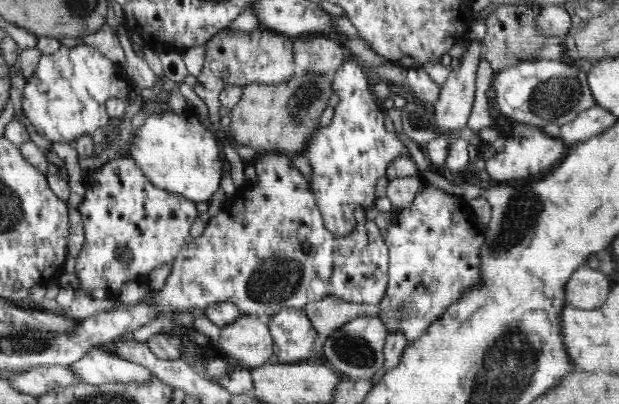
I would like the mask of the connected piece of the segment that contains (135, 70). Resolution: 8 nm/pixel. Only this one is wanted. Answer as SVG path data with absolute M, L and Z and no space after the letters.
M121 23L118 27L118 40L122 45L122 50L124 50L124 58L126 58L124 66L127 76L133 79L135 85L141 89L154 87L156 76L154 76L154 72L152 72L146 60L136 56L128 39L124 23Z

